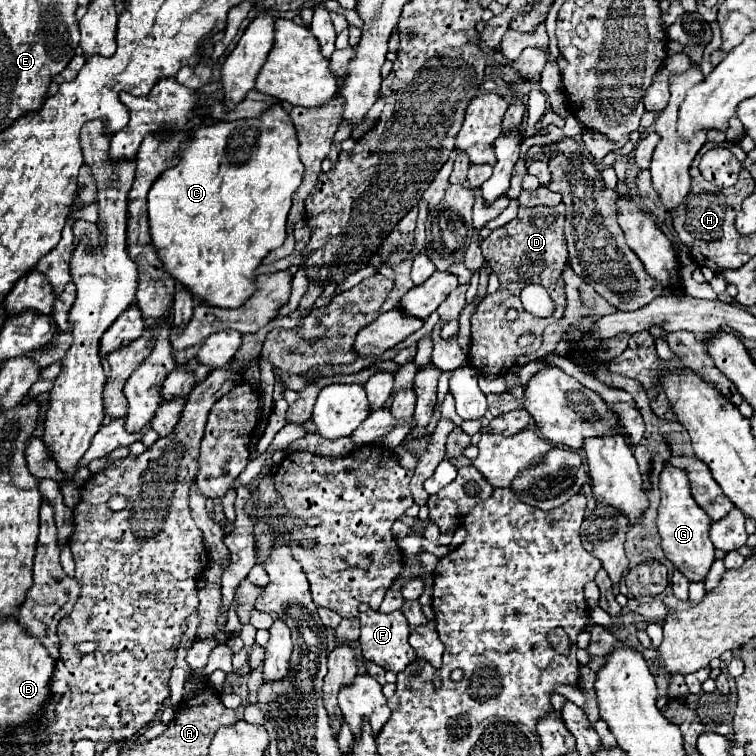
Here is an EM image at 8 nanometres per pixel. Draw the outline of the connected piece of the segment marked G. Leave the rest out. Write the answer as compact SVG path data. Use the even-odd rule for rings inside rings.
M665 462L663 470L659 474L659 492L661 492L661 504L657 510L657 530L661 536L661 548L667 556L667 560L671 560L675 564L675 568L681 570L691 582L705 580L705 576L715 560L715 556L713 556L715 548L709 540L711 518L707 516L707 512L703 512L699 508L699 504L695 504L695 500L691 496L687 472Z

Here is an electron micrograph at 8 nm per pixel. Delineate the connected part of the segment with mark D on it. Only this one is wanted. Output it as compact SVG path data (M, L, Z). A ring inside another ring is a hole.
M539 186L533 192L523 190L519 194L519 214L509 224L493 230L483 242L481 252L491 266L491 272L499 278L499 290L491 296L485 296L477 306L475 314L471 316L471 352L469 364L475 366L481 374L505 374L519 356L531 354L541 346L541 334L545 326L557 322L563 316L565 308L565 290L561 280L561 270L567 264L567 246L563 236L563 222L565 222L565 206L557 192ZM527 284L541 284L555 302L555 312L549 318L537 318L523 310L519 294ZM515 308L519 312L519 320L507 322L505 312ZM525 332L535 334L535 342L521 350L517 346L517 338Z

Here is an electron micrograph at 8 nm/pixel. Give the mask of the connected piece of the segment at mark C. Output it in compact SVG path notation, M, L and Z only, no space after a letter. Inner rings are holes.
M273 104L267 110L261 112L257 118L245 118L235 122L213 122L213 124L197 124L193 128L185 130L185 140L179 146L177 152L177 166L165 170L151 186L147 196L147 208L149 208L149 226L151 226L151 238L155 242L155 248L159 252L159 258L165 266L165 270L181 284L185 286L193 296L201 298L205 304L215 304L219 308L239 308L247 296L255 292L255 268L261 264L261 260L275 248L279 248L285 242L285 222L291 208L291 198L295 190L301 186L305 166L299 160L299 142L295 136L295 126L291 124L289 112L283 108L283 104Z

